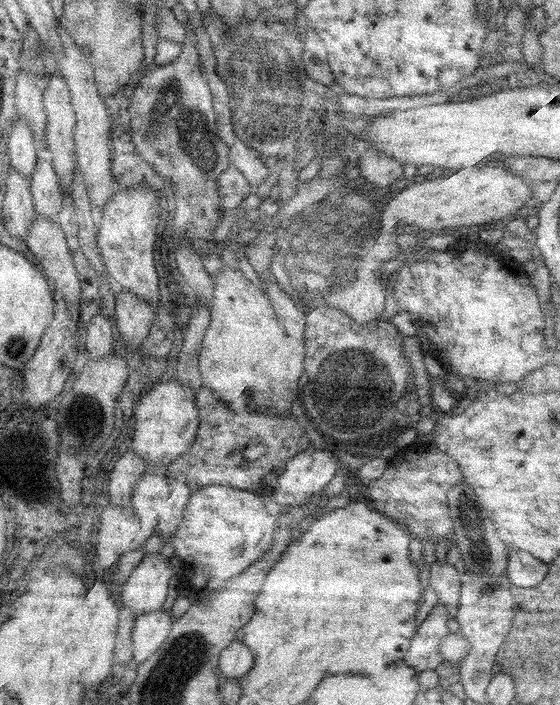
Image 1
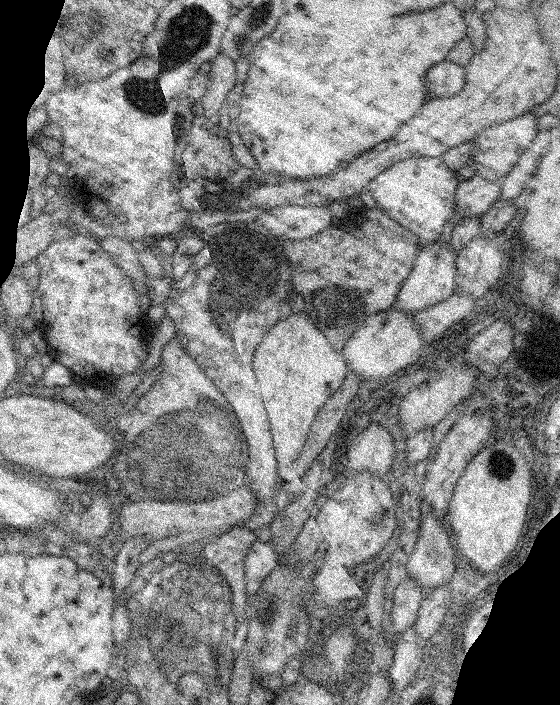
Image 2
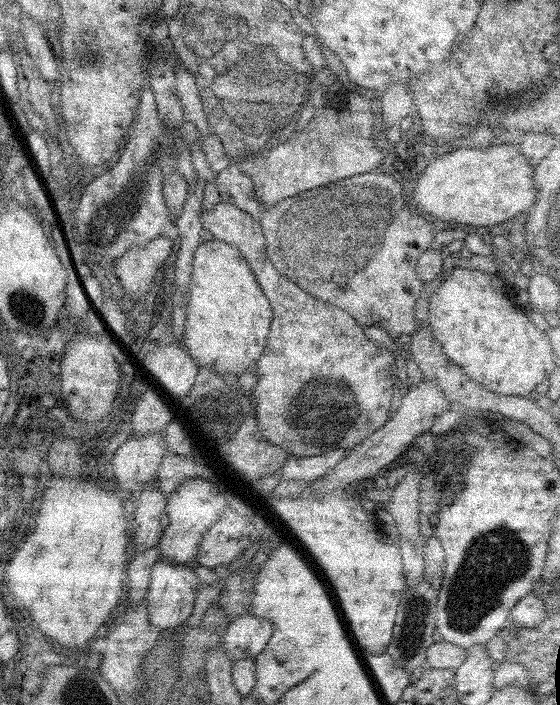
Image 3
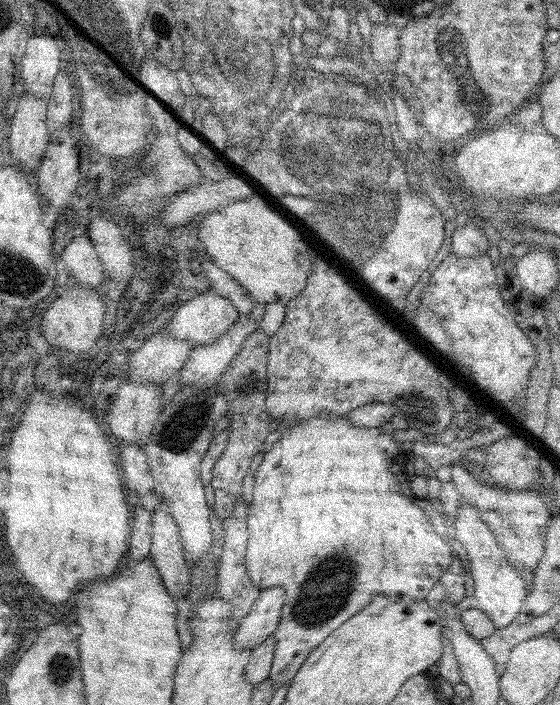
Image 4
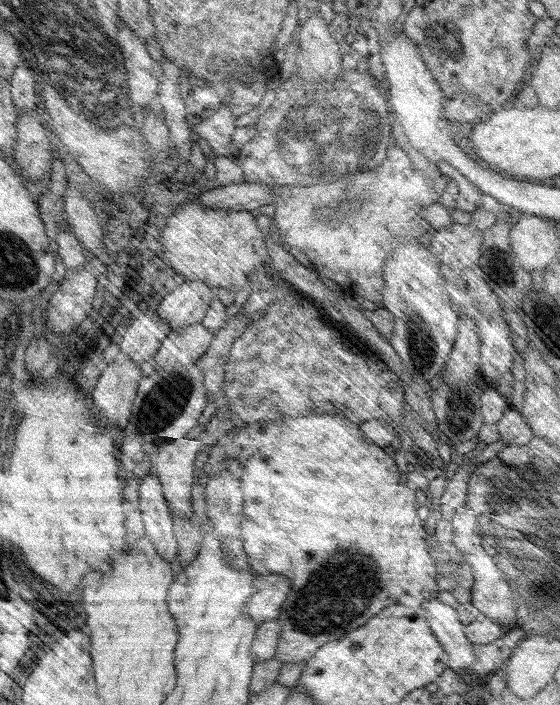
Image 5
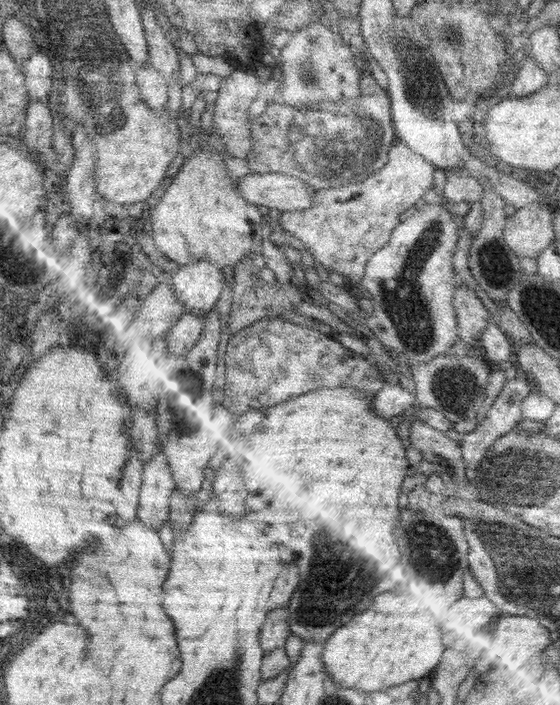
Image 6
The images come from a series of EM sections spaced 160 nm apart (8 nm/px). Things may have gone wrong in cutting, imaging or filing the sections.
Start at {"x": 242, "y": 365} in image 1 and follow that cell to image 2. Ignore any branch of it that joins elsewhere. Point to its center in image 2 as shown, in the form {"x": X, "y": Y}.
{"x": 297, "y": 370}

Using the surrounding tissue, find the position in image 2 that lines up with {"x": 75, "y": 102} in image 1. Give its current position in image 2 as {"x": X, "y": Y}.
{"x": 360, "y": 684}

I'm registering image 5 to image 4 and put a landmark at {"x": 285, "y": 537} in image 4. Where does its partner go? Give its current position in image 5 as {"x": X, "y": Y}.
{"x": 291, "y": 545}

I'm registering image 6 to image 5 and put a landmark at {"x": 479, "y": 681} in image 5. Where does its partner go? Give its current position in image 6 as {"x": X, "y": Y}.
{"x": 473, "y": 678}

